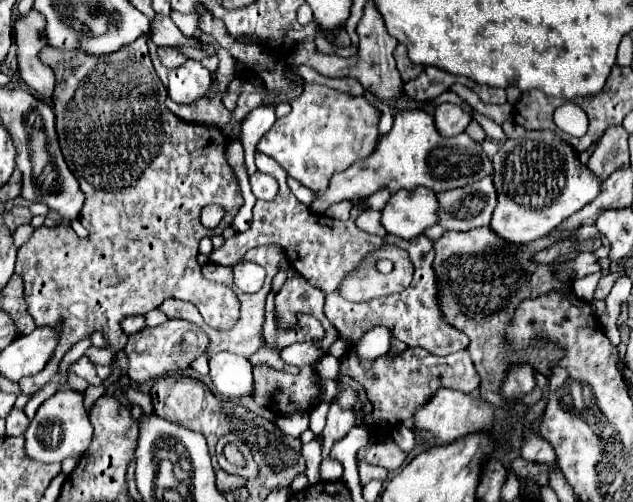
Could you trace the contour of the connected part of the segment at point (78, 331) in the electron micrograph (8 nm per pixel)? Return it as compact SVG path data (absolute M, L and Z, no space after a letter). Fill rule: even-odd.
M146 34L110 56L90 58L82 52L58 52L54 48L44 48L40 52L40 60L56 74L56 92L52 96L56 134L64 160L86 194L82 224L88 226L90 236L78 238L70 226L40 226L34 230L30 240L18 248L16 274L20 274L24 280L28 312L34 316L36 326L52 326L64 336L46 368L36 376L20 380L22 394L34 394L42 390L56 376L60 361L72 344L87 338L94 330L100 330L108 338L110 346L91 346L85 355L93 364L109 366L112 352L122 350L126 344L126 336L120 330L122 318L146 314L158 308L164 300L176 298L196 304L204 322L218 330L232 328L240 310L236 294L228 286L212 284L202 278L200 264L196 262L200 238L220 234L226 226L230 226L234 214L244 204L236 174L232 174L232 166L228 166L228 160L224 158L224 150L230 142L228 136L218 126L186 122L166 108L166 88L148 56ZM208 204L218 204L224 208L222 224L218 224L214 230L204 228L200 222L200 212Z

